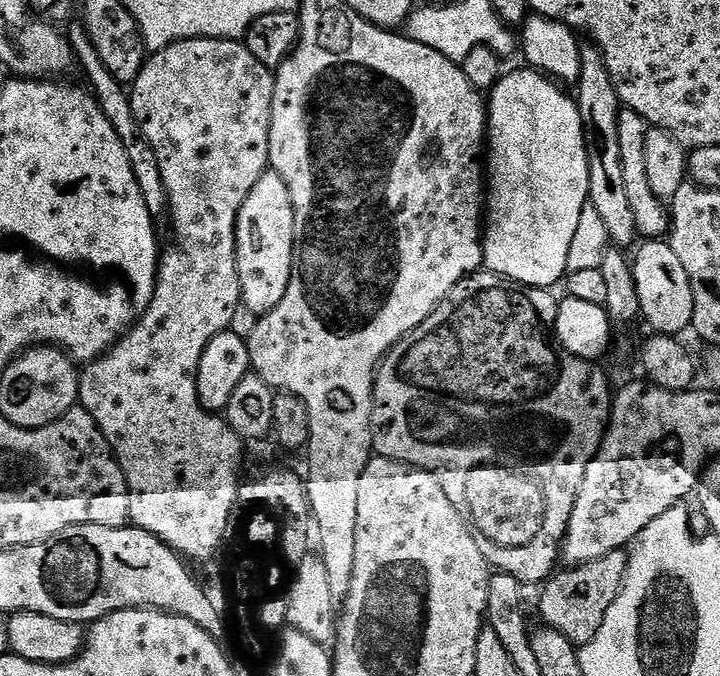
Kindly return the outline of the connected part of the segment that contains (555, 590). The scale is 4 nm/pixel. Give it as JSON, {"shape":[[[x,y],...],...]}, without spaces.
{"shape":[[[621,550],[611,552],[594,562],[577,564],[571,570],[557,571],[552,579],[539,589],[540,616],[547,627],[553,628],[569,639],[575,646],[583,646],[602,630],[606,610],[618,598],[620,587],[624,584],[624,575],[628,569],[629,553]]]}

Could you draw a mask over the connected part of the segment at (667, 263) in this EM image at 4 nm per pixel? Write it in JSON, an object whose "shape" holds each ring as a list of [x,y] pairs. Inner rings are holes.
{"shape":[[[648,238],[643,243],[635,249],[636,260],[634,256],[631,261],[634,286],[638,290],[640,316],[652,327],[653,333],[679,337],[680,332],[692,328],[694,318],[694,290],[690,286],[690,278],[682,267],[678,254],[674,254],[671,243],[660,238]]]}

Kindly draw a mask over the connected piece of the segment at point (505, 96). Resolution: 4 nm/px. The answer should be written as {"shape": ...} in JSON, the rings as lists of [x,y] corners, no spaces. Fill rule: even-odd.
{"shape":[[[527,67],[521,72],[509,71],[501,76],[500,81],[492,88],[486,100],[488,109],[488,127],[486,129],[486,223],[482,228],[484,238],[484,268],[495,276],[503,276],[505,280],[515,280],[517,284],[528,284],[532,288],[551,289],[565,279],[570,258],[570,242],[574,242],[574,234],[578,230],[578,218],[582,218],[582,210],[588,203],[590,190],[590,162],[586,150],[586,138],[582,126],[582,114],[578,110],[575,99],[568,96],[557,81]]]}

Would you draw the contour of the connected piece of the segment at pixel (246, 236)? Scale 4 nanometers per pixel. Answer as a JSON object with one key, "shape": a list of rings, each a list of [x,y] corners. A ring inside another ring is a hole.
{"shape":[[[271,170],[264,173],[262,178],[258,178],[258,186],[254,186],[254,190],[250,190],[250,194],[246,194],[246,202],[242,202],[242,210],[238,214],[238,222],[236,223],[236,265],[238,266],[238,278],[240,279],[240,298],[245,309],[249,308],[253,312],[253,317],[259,318],[264,313],[274,310],[274,306],[278,306],[278,302],[282,302],[282,298],[286,294],[286,286],[290,286],[290,274],[292,273],[292,255],[294,254],[294,206],[290,202],[290,190],[286,190],[286,182],[282,182],[282,178]]]}

